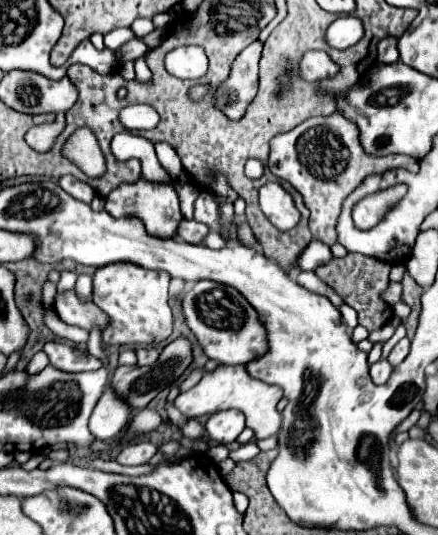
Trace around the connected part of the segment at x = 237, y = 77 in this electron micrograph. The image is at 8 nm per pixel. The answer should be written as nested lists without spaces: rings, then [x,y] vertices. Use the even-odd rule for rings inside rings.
[[[253,41],[245,47],[231,65],[231,75],[215,89],[213,103],[229,119],[241,119],[247,105],[257,95],[257,63],[261,57],[261,41]]]

